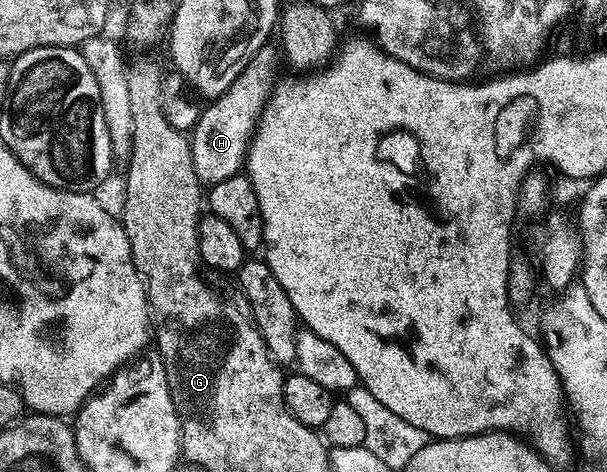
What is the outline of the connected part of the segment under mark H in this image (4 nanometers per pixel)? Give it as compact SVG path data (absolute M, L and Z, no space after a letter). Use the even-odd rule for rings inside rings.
M267 42L244 66L244 70L224 90L222 96L215 96L210 104L201 109L196 126L189 137L192 150L192 166L203 185L224 182L224 178L232 178L243 171L246 157L250 150L250 141L258 130L258 121L262 112L274 95L278 76L278 60L280 64L280 48L277 43Z

